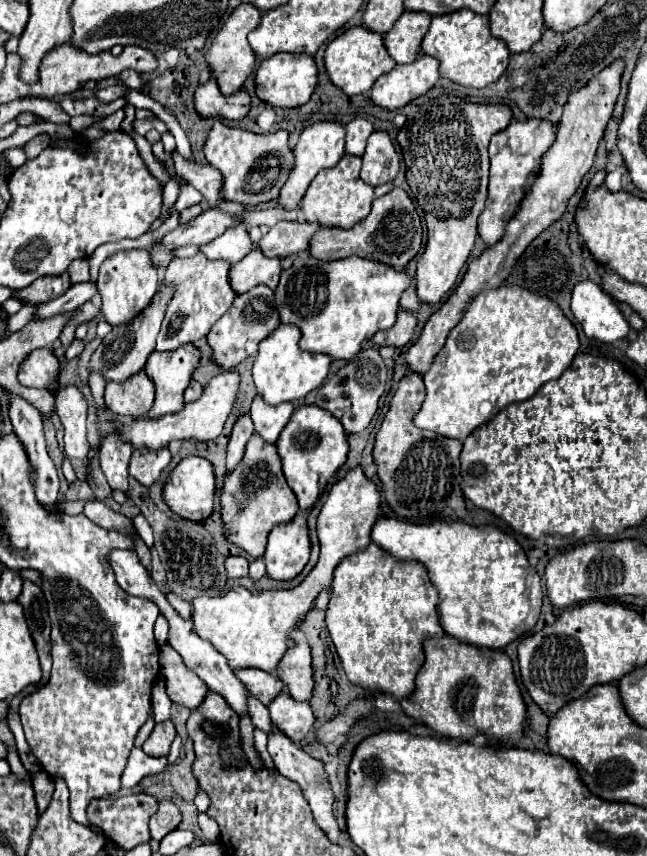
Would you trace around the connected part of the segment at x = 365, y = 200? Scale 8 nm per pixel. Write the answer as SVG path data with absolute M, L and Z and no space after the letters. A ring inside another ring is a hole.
M344 156L338 162L338 166L320 172L312 180L302 200L302 212L306 216L306 222L316 222L324 228L326 226L328 228L352 228L356 222L366 218L370 212L374 190L372 186L366 186L360 180L360 168L362 168L362 158Z

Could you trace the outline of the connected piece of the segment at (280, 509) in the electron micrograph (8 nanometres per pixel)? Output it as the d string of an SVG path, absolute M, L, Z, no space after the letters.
M252 436L250 442L246 444L244 458L236 464L232 472L224 476L220 516L226 540L248 552L252 558L262 558L270 530L276 524L290 522L296 516L296 512L298 500L290 486L286 484L276 446L264 444L260 438Z

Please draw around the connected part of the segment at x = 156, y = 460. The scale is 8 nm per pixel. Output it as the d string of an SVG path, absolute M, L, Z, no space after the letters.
M140 448L140 450L132 452L130 464L128 464L128 474L134 476L140 484L152 486L168 464L170 464L168 448L158 448L158 450Z

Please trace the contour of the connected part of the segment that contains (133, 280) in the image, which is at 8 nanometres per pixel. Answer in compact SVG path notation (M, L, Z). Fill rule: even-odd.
M142 248L122 250L108 256L102 262L96 286L102 300L101 312L112 326L116 326L116 324L134 320L134 316L146 308L146 304L152 300L152 296L158 290L158 272L150 260L148 250L142 250Z

